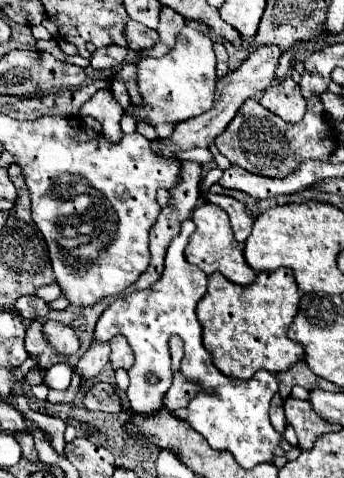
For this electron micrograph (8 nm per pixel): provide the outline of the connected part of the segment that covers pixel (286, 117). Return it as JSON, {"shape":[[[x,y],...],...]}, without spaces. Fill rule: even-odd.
{"shape":[[[291,77],[265,89],[261,105],[279,115],[287,123],[299,123],[305,115],[305,99],[301,95],[299,85]]]}

